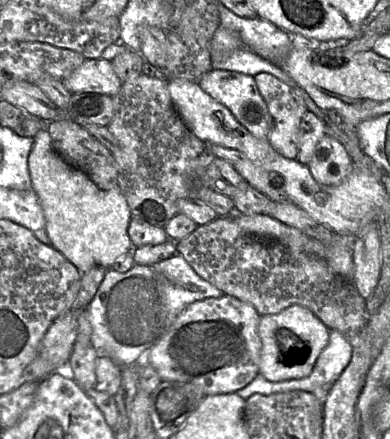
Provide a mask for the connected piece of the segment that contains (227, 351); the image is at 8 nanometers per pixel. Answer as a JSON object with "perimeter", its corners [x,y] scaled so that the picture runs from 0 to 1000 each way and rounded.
{"perimeter":[[[597,674],[528,679],[482,695],[428,759],[382,800],[382,829],[415,868],[485,872],[526,902],[605,893],[664,850],[667,718],[638,690]]]}

